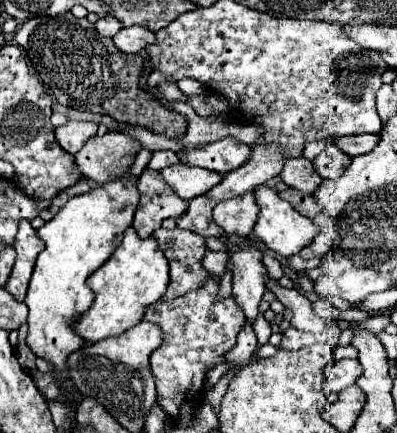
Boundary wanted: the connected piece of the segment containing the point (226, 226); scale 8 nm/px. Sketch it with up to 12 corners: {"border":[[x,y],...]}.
{"border":[[254,192],[222,200],[214,222],[224,234],[250,236],[258,204]]}

